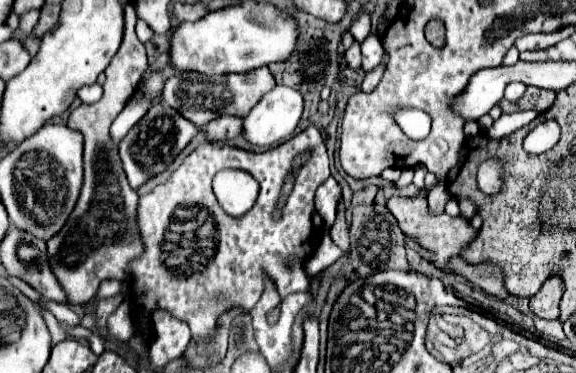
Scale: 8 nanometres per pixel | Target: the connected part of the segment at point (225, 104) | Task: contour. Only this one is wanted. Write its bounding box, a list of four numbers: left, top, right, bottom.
[161,68,275,128]

